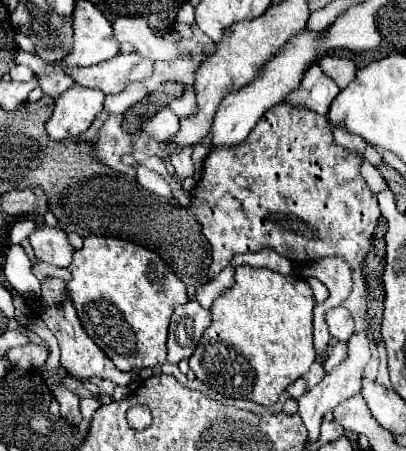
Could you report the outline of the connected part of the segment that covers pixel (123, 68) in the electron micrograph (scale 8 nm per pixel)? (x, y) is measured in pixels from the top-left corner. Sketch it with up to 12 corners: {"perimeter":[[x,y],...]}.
{"perimeter":[[119,54],[107,62],[73,68],[81,86],[117,94],[125,84],[151,76],[139,54]]}

